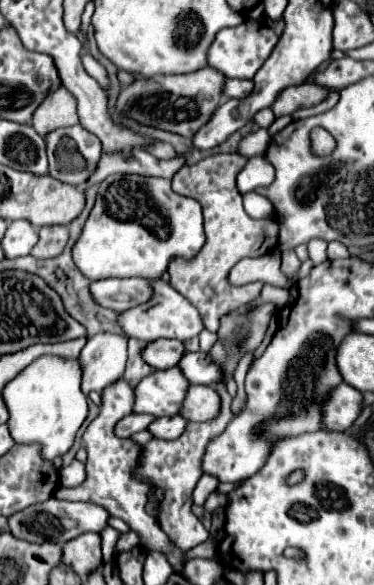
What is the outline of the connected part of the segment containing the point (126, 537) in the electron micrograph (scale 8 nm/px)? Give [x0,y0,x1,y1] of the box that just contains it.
[118,532,140,550]

